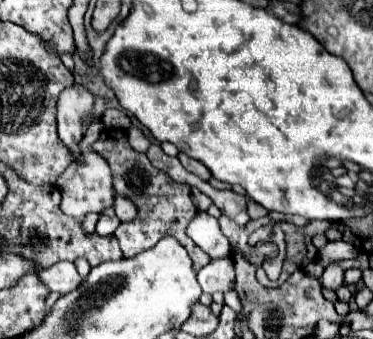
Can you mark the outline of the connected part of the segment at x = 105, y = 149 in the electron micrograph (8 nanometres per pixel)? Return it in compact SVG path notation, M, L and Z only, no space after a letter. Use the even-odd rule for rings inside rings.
M110 128L104 130L100 134L100 138L94 142L94 152L100 154L110 170L112 170L112 182L114 182L114 190L126 198L130 198L136 208L138 208L138 216L132 222L121 223L114 232L122 252L126 258L132 258L148 248L152 248L160 238L172 234L176 238L182 236L182 246L188 250L192 262L194 262L194 270L198 272L202 266L208 264L208 254L204 250L200 250L188 236L186 236L186 226L188 222L196 216L196 208L192 204L190 198L190 186L188 184L178 184L174 182L170 176L166 176L164 172L156 170L150 160L146 158L146 154L138 154L132 150L132 146L126 140L126 132L122 128Z

